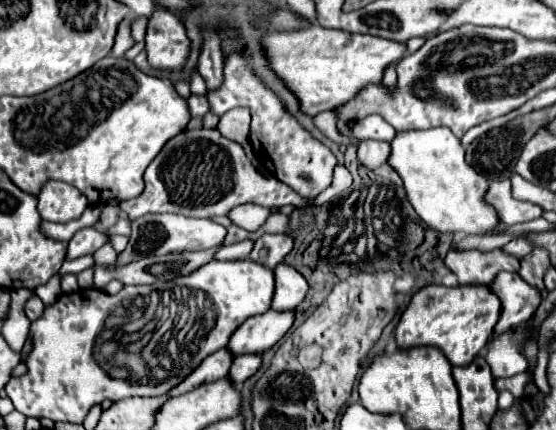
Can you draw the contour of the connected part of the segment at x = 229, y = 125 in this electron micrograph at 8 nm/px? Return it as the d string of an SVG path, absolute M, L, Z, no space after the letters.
M235 107L235 109L227 111L227 113L219 119L217 129L219 129L227 139L233 139L233 141L240 143L249 159L257 159L248 138L250 123L251 114L249 109L245 109L245 107Z

